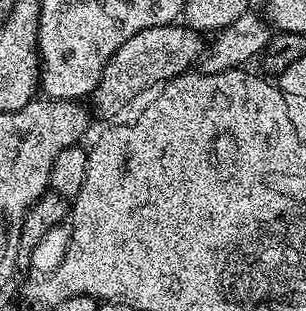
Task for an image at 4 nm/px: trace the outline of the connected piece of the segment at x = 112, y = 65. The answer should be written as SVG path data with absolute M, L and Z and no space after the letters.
M180 22L135 33L135 37L131 37L131 41L127 41L127 45L120 47L107 61L103 77L91 96L92 110L109 119L112 115L119 114L132 99L139 98L144 91L152 92L176 75L184 75L194 70L207 50L206 40L201 39L204 39L202 32L193 31Z

